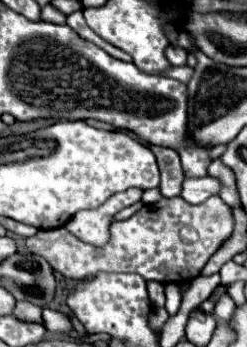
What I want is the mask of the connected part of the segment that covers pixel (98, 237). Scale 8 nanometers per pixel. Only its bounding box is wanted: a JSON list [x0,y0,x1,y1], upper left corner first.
[65,188,141,246]

